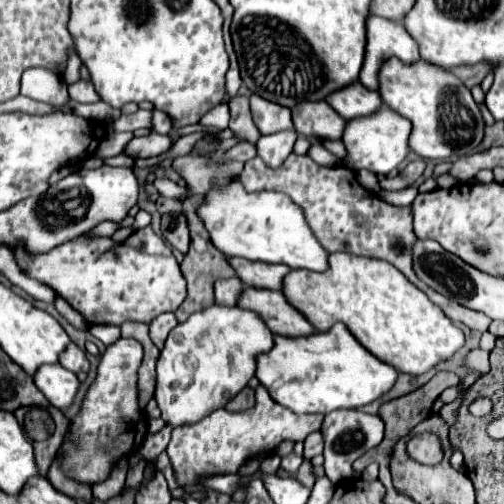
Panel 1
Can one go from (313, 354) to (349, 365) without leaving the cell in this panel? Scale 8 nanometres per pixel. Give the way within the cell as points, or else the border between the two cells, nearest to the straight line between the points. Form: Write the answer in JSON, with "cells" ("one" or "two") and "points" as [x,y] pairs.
{"cells":"one","points":[[331,358]]}

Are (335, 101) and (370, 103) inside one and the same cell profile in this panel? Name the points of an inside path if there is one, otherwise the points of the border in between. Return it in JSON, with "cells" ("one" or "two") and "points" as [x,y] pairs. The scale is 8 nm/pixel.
{"cells":"one","points":[[348,110]]}

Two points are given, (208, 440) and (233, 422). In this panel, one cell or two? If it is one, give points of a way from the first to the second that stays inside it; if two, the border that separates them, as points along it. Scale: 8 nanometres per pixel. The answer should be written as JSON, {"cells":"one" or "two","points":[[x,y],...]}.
{"cells":"one","points":[[216,427]]}

